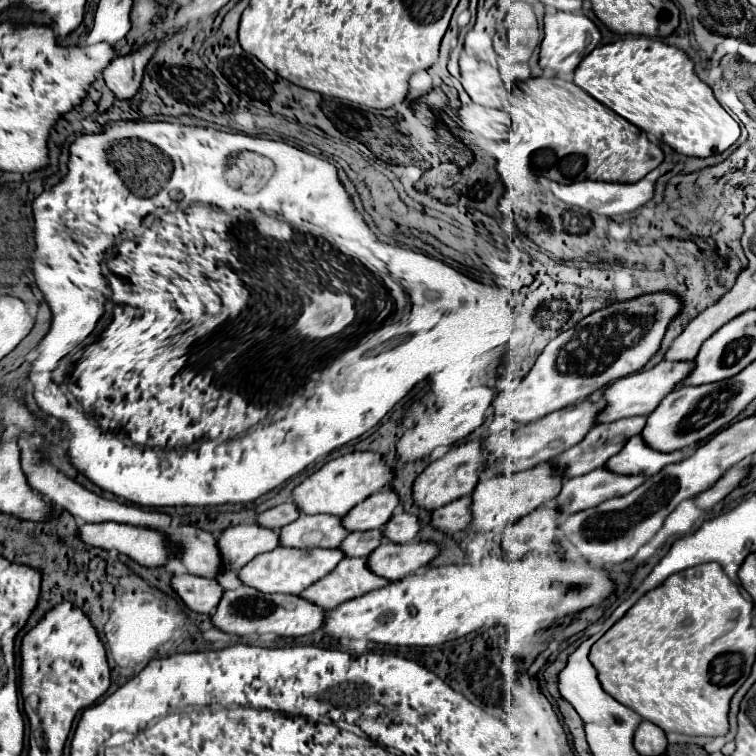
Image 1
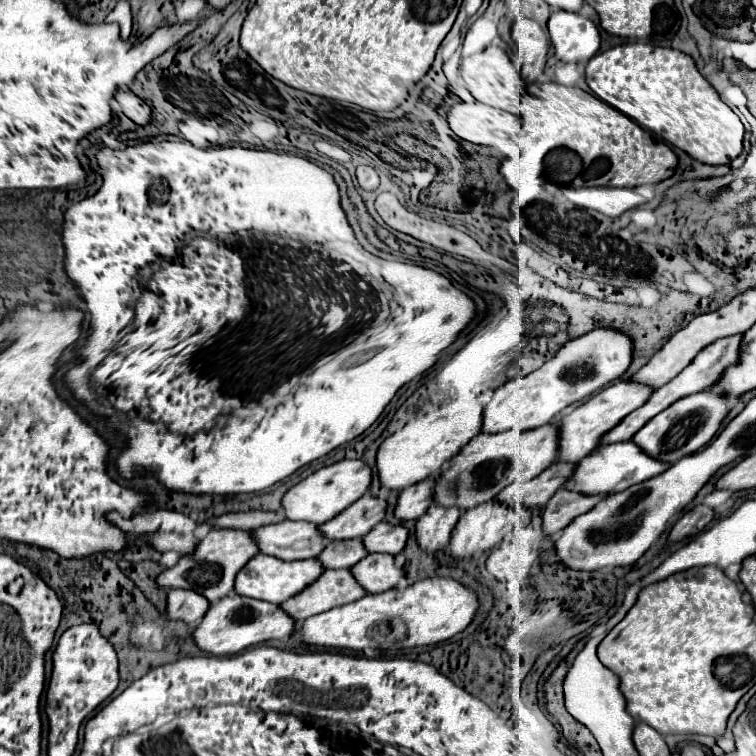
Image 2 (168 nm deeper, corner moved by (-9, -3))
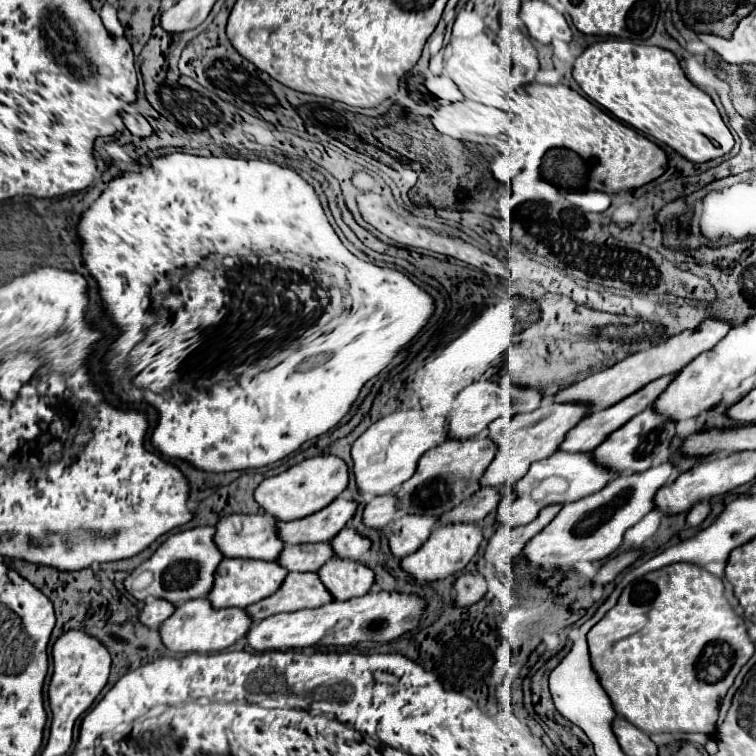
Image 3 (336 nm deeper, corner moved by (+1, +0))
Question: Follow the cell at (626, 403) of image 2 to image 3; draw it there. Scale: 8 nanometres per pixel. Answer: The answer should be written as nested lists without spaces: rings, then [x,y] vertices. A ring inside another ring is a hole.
[[[543,403],[539,409],[511,419],[495,419],[487,427],[487,437],[497,443],[497,455],[481,477],[481,487],[499,487],[519,481],[531,463],[541,461],[553,455],[559,449],[559,443],[565,439],[567,431],[585,417],[585,409],[577,403]]]

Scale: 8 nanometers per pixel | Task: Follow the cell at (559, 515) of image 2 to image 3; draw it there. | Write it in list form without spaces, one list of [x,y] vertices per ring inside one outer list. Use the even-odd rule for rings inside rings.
[[[549,505],[549,507],[545,507],[539,513],[539,517],[535,521],[531,521],[527,525],[521,525],[521,527],[515,527],[515,529],[501,525],[493,533],[493,537],[487,541],[485,555],[483,555],[485,563],[489,563],[497,571],[503,571],[503,573],[509,575],[509,571],[511,571],[509,561],[521,553],[521,549],[525,547],[525,543],[533,535],[537,535],[559,513],[559,509],[561,509],[561,505]]]

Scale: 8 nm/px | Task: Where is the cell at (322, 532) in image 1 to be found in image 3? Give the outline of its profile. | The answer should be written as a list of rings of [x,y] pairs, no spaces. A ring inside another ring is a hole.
[[[225,515],[215,525],[215,541],[225,557],[275,561],[283,549],[269,515]]]

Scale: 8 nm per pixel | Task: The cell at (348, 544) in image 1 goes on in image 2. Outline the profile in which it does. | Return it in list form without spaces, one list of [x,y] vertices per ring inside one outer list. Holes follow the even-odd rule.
[[[331,540],[327,548],[321,552],[319,560],[325,568],[353,568],[359,560],[367,556],[367,548],[363,548],[363,540]]]

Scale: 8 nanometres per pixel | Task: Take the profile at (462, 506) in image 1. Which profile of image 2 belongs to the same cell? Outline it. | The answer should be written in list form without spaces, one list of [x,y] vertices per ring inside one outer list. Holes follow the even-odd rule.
[[[431,506],[425,516],[417,520],[417,544],[423,550],[443,550],[449,544],[451,532],[459,522],[459,508]]]

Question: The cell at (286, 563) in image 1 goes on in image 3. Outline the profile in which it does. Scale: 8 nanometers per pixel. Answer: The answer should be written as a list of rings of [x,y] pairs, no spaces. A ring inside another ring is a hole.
[[[223,559],[221,565],[217,567],[215,581],[211,591],[207,593],[209,603],[215,609],[225,609],[225,607],[241,607],[245,609],[251,603],[257,603],[271,593],[279,589],[283,579],[287,577],[287,571],[277,565],[275,561],[259,561],[259,559]]]

